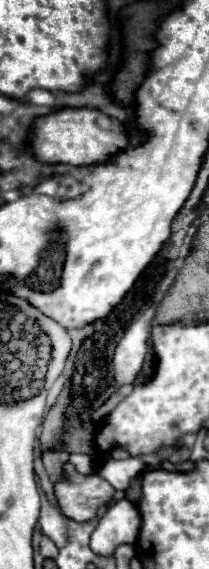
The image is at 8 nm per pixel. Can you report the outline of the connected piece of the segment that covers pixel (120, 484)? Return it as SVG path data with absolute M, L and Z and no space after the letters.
M128 457L122 461L104 459L98 467L98 475L106 479L114 489L126 491L130 485L130 479L140 475L146 469L146 463L142 463L138 457Z

